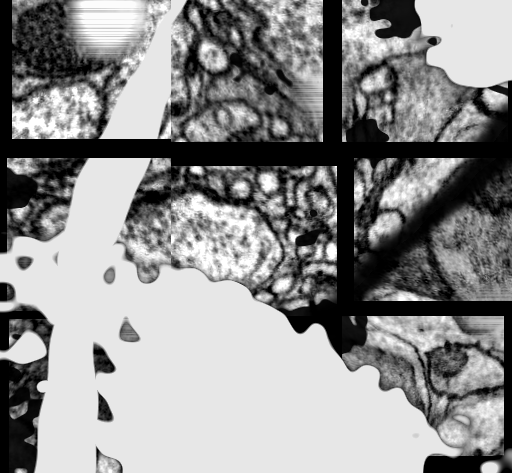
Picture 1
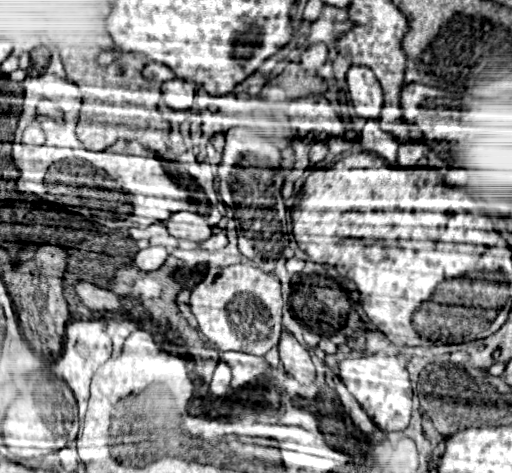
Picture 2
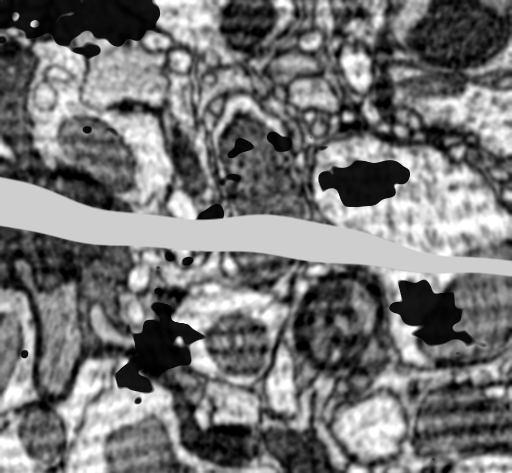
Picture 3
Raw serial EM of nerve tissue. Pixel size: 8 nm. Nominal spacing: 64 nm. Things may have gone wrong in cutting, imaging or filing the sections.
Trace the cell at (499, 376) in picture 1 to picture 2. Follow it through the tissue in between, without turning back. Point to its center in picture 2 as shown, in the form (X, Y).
(50, 417)

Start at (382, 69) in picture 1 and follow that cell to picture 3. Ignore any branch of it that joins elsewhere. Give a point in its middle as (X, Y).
(153, 39)

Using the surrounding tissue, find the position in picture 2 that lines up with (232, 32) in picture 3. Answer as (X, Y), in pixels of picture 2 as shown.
(231, 56)

